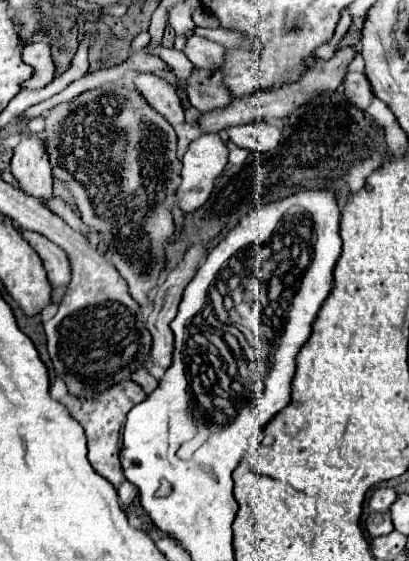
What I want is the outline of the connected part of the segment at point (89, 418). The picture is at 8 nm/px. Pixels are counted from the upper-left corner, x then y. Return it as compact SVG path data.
M119 382L117 386L111 386L107 390L107 394L101 394L97 396L95 402L81 402L79 398L73 398L73 396L63 396L61 398L61 404L69 410L69 414L83 426L85 430L85 436L87 436L87 444L89 444L89 462L95 466L95 470L107 478L117 494L119 494L119 500L121 504L129 506L135 496L137 496L137 488L125 478L123 474L123 466L121 466L121 460L119 460L119 452L121 452L121 446L119 446L119 434L121 434L121 428L125 426L125 416L127 412L137 406L139 402L143 402L147 398L147 394L143 392L143 388L135 382Z

